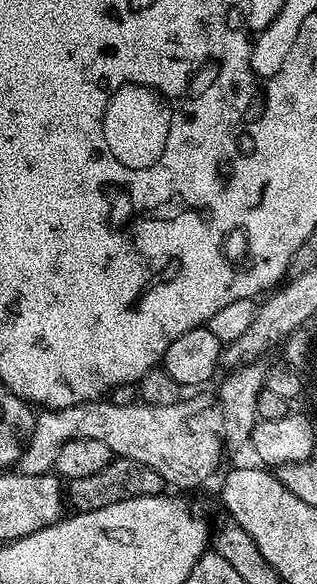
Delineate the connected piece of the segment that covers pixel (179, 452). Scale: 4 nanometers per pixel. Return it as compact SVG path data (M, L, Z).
M196 396L193 400L188 398L181 398L176 404L170 406L150 406L143 402L137 402L130 406L114 406L111 399L101 398L99 400L91 400L85 404L79 404L78 406L70 406L69 408L57 408L55 410L44 410L39 413L36 417L36 425L32 431L32 437L28 440L27 444L24 445L24 452L20 455L18 461L19 471L30 474L31 476L42 476L51 473L56 467L56 459L58 458L58 450L62 450L62 446L66 446L66 442L71 440L77 440L78 438L86 438L87 440L97 440L98 442L106 442L106 446L110 446L113 457L122 460L133 460L134 462L142 462L146 466L150 466L154 470L158 470L158 474L162 474L165 485L174 487L176 490L184 490L180 488L196 488L199 484L204 484L212 475L216 472L216 467L220 464L220 452L222 453L222 441L220 435L220 410L219 407L214 403L208 396Z

